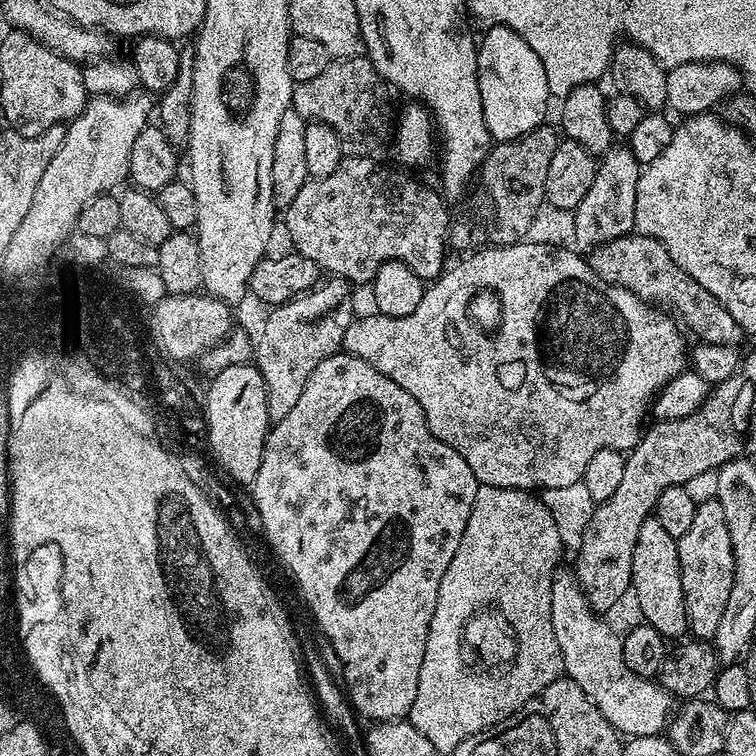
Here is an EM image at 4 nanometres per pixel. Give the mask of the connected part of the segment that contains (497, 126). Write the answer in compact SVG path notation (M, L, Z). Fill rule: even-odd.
M494 24L487 31L488 33L484 37L482 35L479 37L476 54L484 121L493 141L518 139L520 136L526 135L528 131L545 123L544 111L548 108L548 100L550 101L546 70L542 70L542 58L538 58L538 54L534 54L534 50L530 50L530 42L526 42L526 38L522 38L514 30L501 24Z

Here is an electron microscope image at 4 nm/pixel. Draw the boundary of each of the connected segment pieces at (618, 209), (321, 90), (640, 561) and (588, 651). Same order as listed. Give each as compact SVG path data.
M613 146L609 152L604 153L597 163L594 182L590 190L586 190L586 198L582 198L582 202L578 202L573 211L577 249L597 248L614 238L629 235L635 229L634 198L638 194L641 167L626 146Z
M367 55L351 56L345 60L333 59L331 64L318 74L318 78L310 78L310 82L302 82L292 89L291 107L305 122L326 124L340 135L344 143L345 156L372 156L390 136L390 125L394 120L394 110L388 105L389 85L378 75Z
M649 518L642 522L642 530L638 530L638 542L634 542L634 562L632 563L631 595L636 595L636 604L640 607L643 623L654 626L658 634L665 638L685 635L688 632L688 614L684 605L682 582L680 581L680 563L678 562L677 540L662 527L662 522Z
M571 571L553 572L550 622L554 626L554 638L558 638L567 679L578 682L578 686L586 690L586 698L602 710L606 722L625 737L659 736L667 729L673 715L674 697L655 679L634 674L634 670L626 666L626 658L622 658L622 639L612 633L611 626L604 620L607 619L596 613L584 597Z

